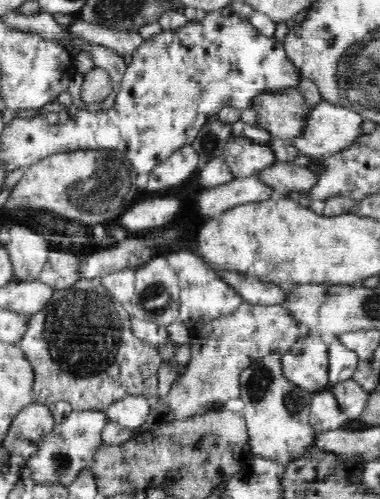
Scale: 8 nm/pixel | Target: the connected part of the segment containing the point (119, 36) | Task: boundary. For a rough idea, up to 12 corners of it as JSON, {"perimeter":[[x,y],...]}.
{"perimeter":[[81,18],[66,26],[88,44],[135,52],[144,40],[138,31],[103,28]]}

